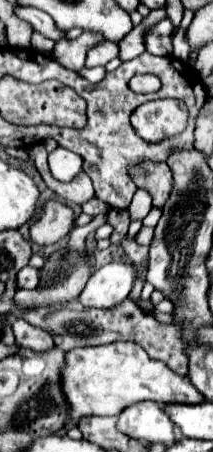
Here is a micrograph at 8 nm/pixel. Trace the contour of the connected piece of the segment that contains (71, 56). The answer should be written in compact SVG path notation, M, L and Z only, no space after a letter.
M83 32L75 40L61 40L53 48L53 58L71 70L81 70L85 66L85 50L89 50L95 42L101 42L103 36L95 32Z

